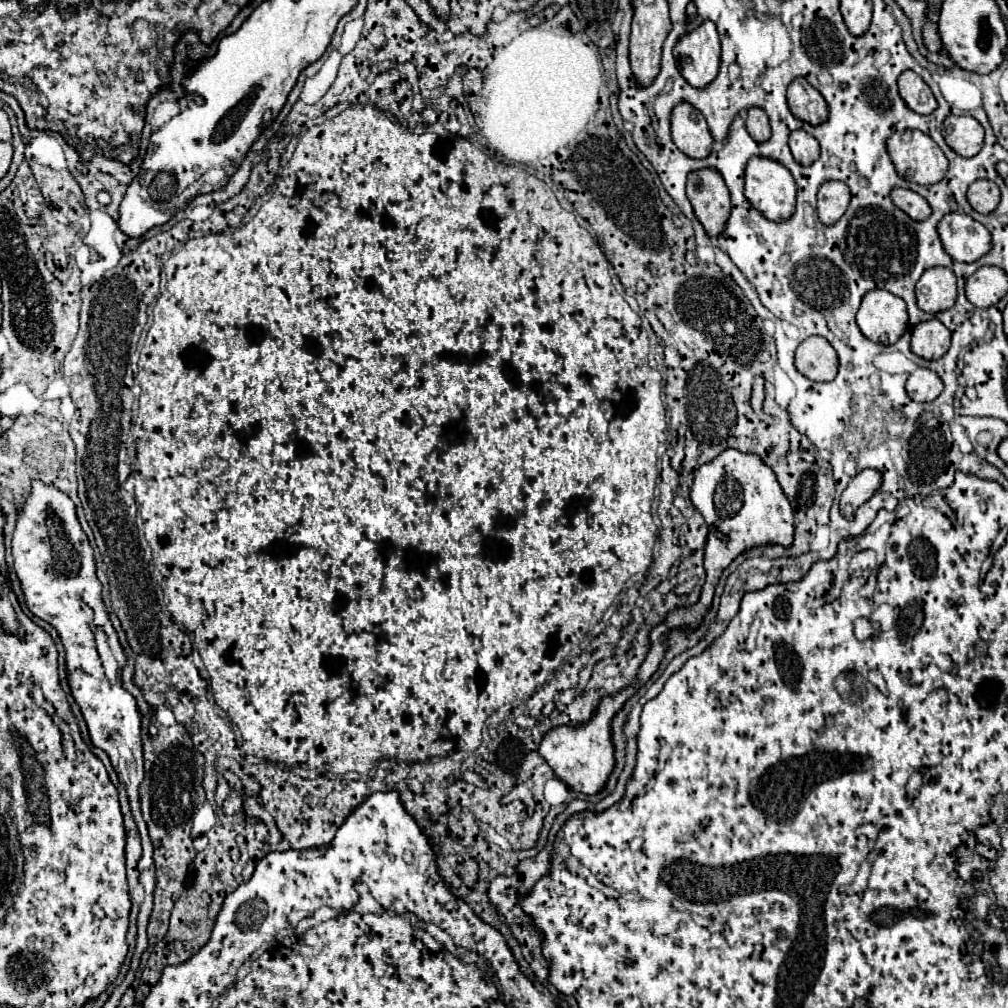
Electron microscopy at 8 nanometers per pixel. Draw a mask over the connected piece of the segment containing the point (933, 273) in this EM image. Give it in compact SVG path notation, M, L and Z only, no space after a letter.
M932 267L916 283L918 307L926 313L940 313L956 303L956 277L952 269Z

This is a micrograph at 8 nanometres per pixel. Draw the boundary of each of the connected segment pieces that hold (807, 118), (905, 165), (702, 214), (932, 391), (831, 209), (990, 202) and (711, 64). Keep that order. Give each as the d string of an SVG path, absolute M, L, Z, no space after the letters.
M802 77L794 79L788 87L788 107L792 115L810 125L822 125L828 121L828 105L822 95Z
M896 131L886 145L896 171L908 175L906 179L910 183L938 183L948 169L948 161L940 147L922 131Z
M692 171L688 175L686 191L694 207L694 215L702 223L706 235L712 239L720 237L730 217L730 195L718 171Z
M918 367L906 381L906 391L908 397L916 403L930 403L934 401L940 393L942 393L942 381L936 373L932 373L930 369L922 369Z
M830 181L818 189L818 217L822 225L834 225L848 209L850 191L844 183Z
M986 179L974 181L968 189L968 203L978 213L984 215L992 213L998 207L998 201L1000 201L1000 189L996 187L996 183L990 183Z
M706 21L690 35L684 35L676 47L682 77L696 89L708 87L720 69L720 41L714 23Z

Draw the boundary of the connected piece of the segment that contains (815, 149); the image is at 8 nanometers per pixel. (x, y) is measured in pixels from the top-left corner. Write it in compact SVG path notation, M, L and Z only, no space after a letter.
M798 129L798 131L794 131L792 135L790 135L790 151L792 151L792 155L794 155L794 159L800 163L800 165L804 165L804 167L808 167L808 165L812 165L816 159L818 159L818 155L820 155L820 147L818 147L818 141L814 139L814 137L810 137L806 131L802 131L802 129Z

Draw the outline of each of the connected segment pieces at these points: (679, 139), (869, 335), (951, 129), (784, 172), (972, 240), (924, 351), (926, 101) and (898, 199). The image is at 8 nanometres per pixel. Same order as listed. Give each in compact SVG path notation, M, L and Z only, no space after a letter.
M680 103L672 111L672 139L676 147L692 157L692 159L704 159L712 153L712 135L710 129L690 103Z
M870 291L860 305L858 327L866 339L892 345L908 331L906 303L890 291Z
M948 115L944 121L944 139L958 155L974 157L982 149L984 129L970 115Z
M752 157L746 165L744 195L750 205L774 223L788 221L796 209L796 183L786 167L766 157Z
M950 213L938 223L938 233L946 253L954 261L972 263L992 249L992 235L970 215Z
M930 319L912 329L912 353L922 359L940 359L950 349L950 331L938 321Z
M904 71L898 77L898 91L908 109L912 109L914 113L930 115L938 107L930 87L914 71Z
M894 189L890 193L890 197L892 197L894 205L898 209L902 209L906 215L910 215L914 221L924 221L932 213L928 201L922 195L910 191L910 189Z

